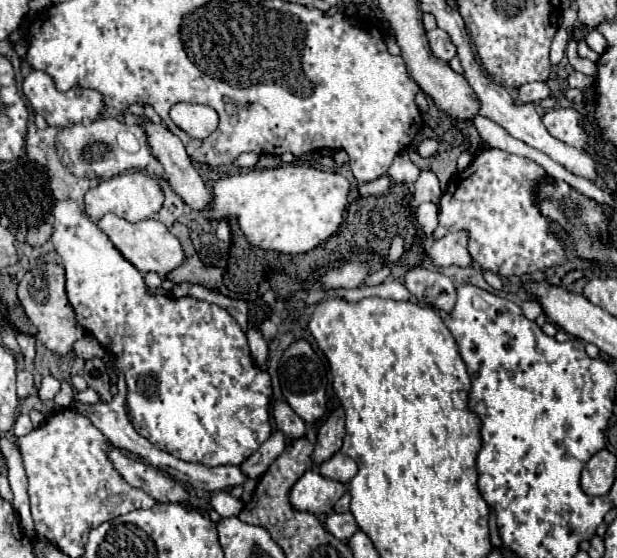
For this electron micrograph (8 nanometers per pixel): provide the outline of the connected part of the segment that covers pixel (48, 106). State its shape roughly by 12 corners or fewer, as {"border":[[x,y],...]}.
{"border":[[43,71],[25,77],[23,93],[49,125],[93,121],[101,93],[61,93]]}

